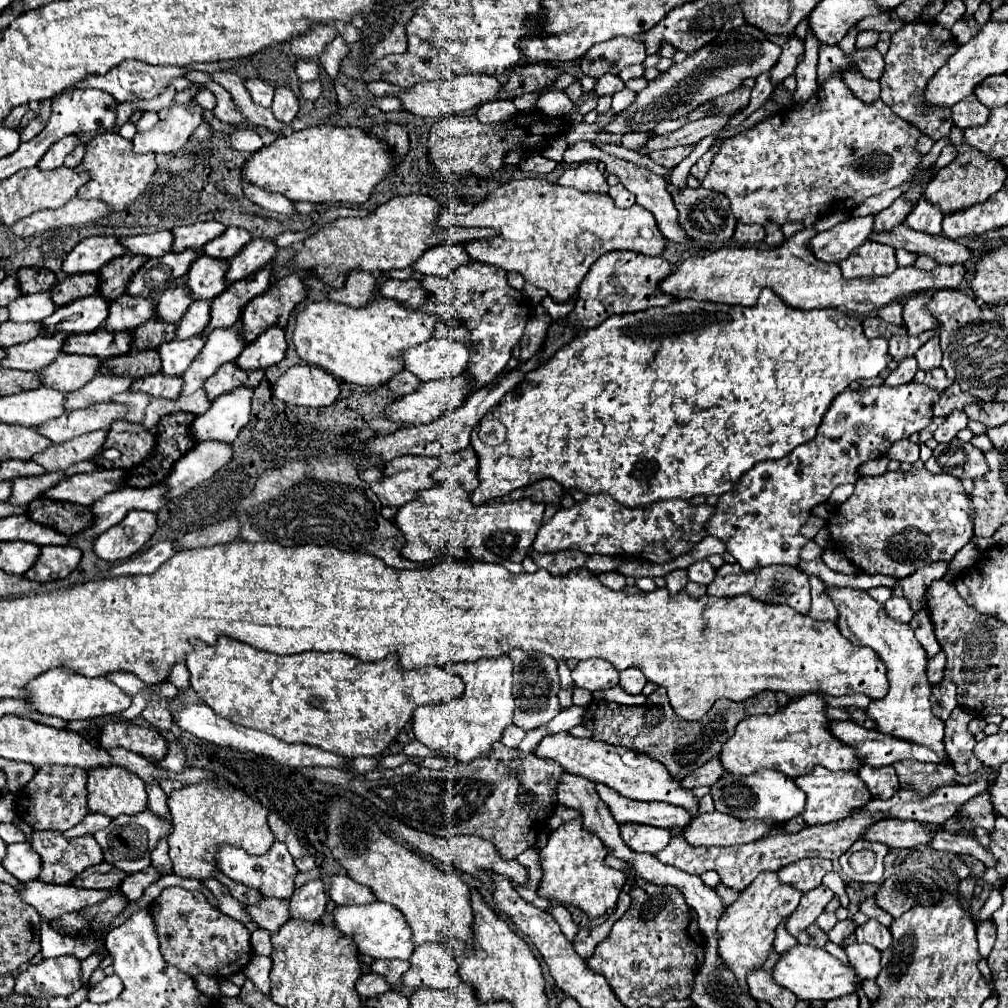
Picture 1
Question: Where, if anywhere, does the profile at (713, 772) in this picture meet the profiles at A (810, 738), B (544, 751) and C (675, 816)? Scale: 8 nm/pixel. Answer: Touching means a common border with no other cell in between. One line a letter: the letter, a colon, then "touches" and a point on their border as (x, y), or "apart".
A: touches (720, 764)
B: touches (682, 787)
C: apart

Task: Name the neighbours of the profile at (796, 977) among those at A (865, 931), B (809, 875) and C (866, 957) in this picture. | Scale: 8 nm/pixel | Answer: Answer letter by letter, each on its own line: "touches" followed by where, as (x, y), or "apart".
A: apart
B: apart
C: touches (855, 971)

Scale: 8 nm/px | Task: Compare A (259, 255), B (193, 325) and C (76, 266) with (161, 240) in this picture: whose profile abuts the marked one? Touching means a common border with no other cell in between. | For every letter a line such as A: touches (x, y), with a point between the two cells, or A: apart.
A: apart
B: apart
C: touches (124, 246)

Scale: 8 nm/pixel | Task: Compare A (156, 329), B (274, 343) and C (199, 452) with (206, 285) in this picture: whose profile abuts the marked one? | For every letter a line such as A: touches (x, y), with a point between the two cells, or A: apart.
A: apart
B: apart
C: apart

